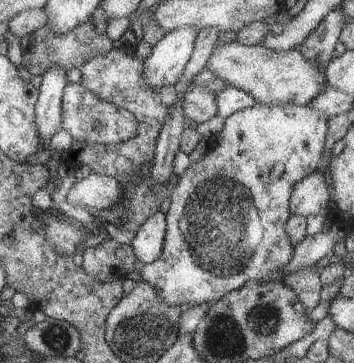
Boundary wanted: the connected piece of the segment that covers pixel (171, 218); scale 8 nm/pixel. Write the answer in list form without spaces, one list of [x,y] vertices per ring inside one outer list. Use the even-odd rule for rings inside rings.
[[[255,103],[252,107],[234,112],[225,119],[221,132],[212,136],[209,150],[204,158],[199,161],[193,161],[186,167],[179,168],[181,177],[172,190],[171,205],[166,213],[166,235],[161,256],[156,261],[144,265],[140,272],[141,278],[149,286],[154,287],[170,307],[182,307],[183,305],[190,307],[203,305],[204,303],[214,303],[221,297],[225,297],[227,293],[240,289],[247,281],[263,281],[275,273],[281,273],[289,264],[295,248],[295,244],[287,230],[287,222],[289,222],[291,217],[291,197],[293,197],[294,186],[302,178],[309,176],[313,171],[319,170],[319,164],[326,147],[328,118],[329,116],[314,111],[307,105],[280,105],[277,103],[266,105]]]

